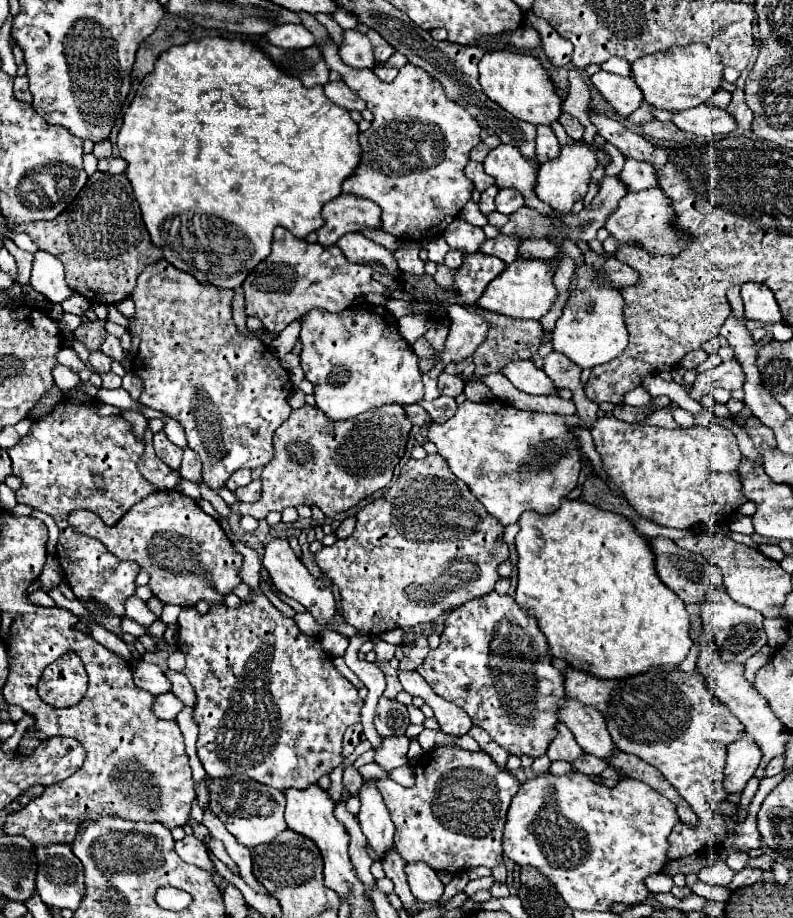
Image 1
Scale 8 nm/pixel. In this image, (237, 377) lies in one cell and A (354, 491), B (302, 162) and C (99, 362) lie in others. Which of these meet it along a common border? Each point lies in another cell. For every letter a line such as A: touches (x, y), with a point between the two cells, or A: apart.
A: touches (273, 436)
B: touches (195, 277)
C: apart

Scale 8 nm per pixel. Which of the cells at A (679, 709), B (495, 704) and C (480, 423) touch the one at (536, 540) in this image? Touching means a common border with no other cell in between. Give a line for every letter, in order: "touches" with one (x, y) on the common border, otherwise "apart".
A: touches (622, 677)
B: touches (535, 619)
C: touches (540, 511)

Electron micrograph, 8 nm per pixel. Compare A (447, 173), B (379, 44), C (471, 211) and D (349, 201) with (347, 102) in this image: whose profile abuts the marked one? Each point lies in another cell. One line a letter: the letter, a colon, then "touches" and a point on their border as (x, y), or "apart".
A: touches (355, 93)
B: apart
C: apart
D: apart

